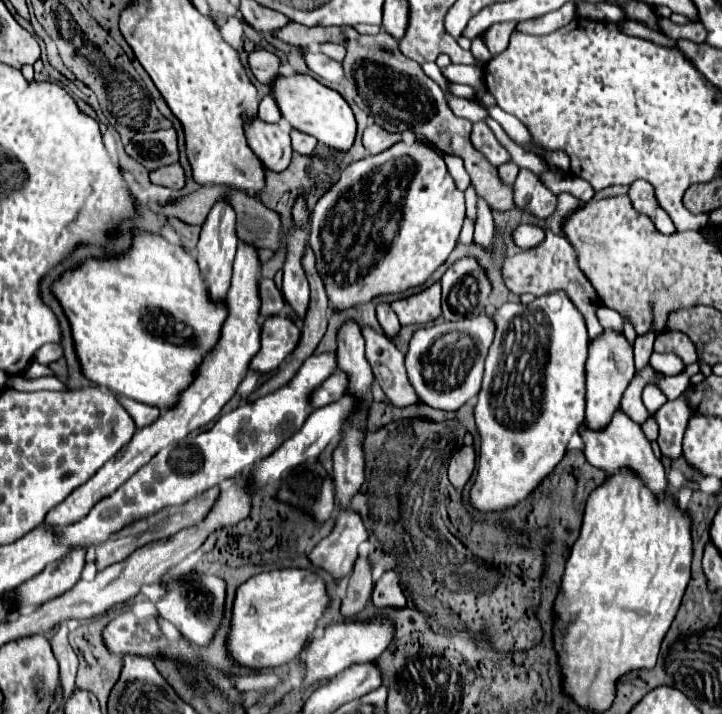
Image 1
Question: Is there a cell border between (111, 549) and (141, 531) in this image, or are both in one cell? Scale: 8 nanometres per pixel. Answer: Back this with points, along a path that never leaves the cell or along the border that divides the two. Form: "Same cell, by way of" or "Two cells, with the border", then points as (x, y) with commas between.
Same cell, by way of (126, 541)

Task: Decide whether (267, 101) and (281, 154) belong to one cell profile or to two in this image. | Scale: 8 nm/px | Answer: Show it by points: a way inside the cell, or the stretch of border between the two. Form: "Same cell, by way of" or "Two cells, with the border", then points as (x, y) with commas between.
Two cells, with the border (257, 117), (259, 117), (260, 120), (267, 122), (268, 124), (278, 124)

